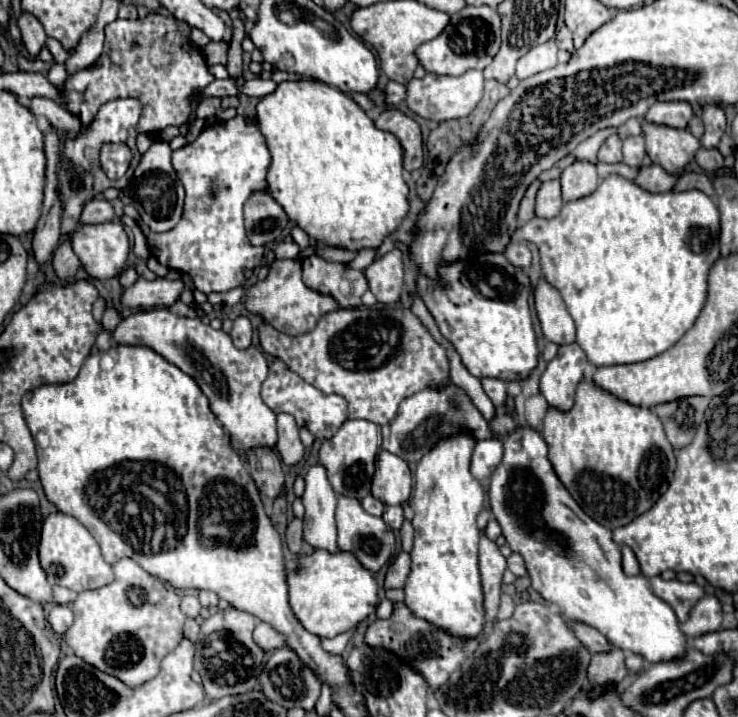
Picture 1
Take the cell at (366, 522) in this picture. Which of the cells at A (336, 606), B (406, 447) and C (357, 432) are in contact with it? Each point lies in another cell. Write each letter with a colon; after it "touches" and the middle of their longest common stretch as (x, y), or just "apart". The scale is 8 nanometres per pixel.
A: touches (358, 560)
B: apart
C: touches (349, 496)

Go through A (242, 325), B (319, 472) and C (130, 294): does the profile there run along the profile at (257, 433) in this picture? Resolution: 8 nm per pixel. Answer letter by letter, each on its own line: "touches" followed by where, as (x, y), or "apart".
A: touches (236, 346)
B: apart
C: touches (150, 308)

